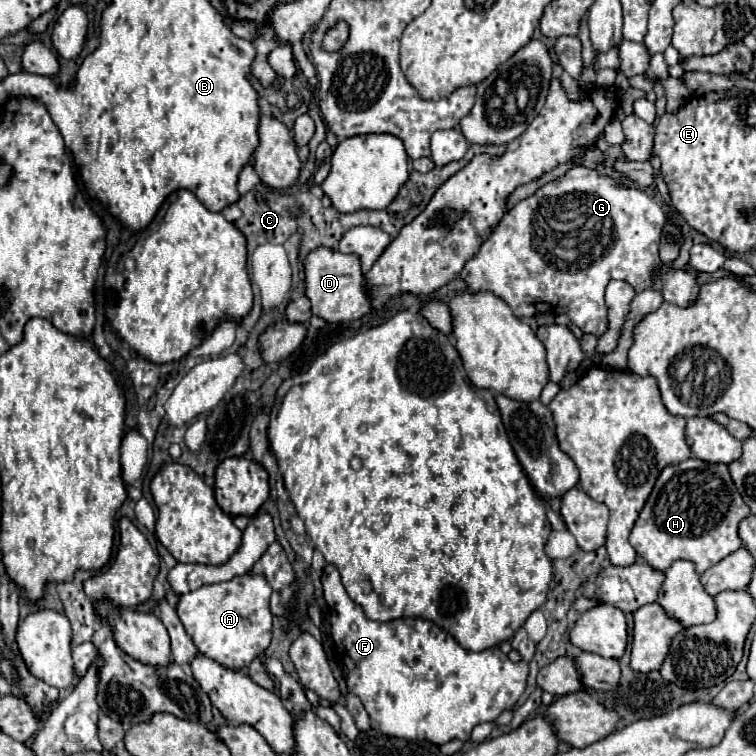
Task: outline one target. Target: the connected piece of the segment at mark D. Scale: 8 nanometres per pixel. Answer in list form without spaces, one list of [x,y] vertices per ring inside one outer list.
[[[317,248],[305,258],[305,294],[311,300],[313,314],[325,322],[351,322],[371,312],[371,298],[361,272],[361,260],[355,254],[343,254],[333,248]]]

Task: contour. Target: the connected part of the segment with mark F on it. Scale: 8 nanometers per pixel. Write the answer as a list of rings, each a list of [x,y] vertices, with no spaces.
[[[327,564],[321,576],[323,594],[331,610],[331,636],[347,668],[347,688],[359,696],[371,716],[371,728],[405,740],[429,740],[445,744],[453,738],[469,740],[471,730],[481,722],[495,722],[503,710],[511,710],[521,698],[527,682],[527,664],[513,664],[497,646],[483,652],[465,650],[449,632],[423,618],[399,618],[393,622],[371,622],[349,598],[341,584],[339,570]]]

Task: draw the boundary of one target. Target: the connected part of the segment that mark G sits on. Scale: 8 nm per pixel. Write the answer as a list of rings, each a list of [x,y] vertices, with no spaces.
[[[575,166],[567,170],[567,174],[539,188],[533,196],[515,204],[483,242],[479,254],[465,264],[459,278],[465,280],[467,292],[471,294],[493,292],[505,300],[517,318],[541,312],[567,314],[583,334],[599,338],[609,328],[607,308],[603,302],[609,280],[625,280],[635,288],[635,292],[655,286],[655,276],[661,266],[659,240],[663,224],[665,212],[647,192],[623,186],[613,176],[599,174],[597,170]]]

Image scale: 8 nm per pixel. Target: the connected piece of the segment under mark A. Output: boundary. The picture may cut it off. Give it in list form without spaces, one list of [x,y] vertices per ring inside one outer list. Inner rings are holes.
[[[237,576],[229,582],[201,586],[179,598],[177,614],[197,650],[225,668],[239,670],[261,656],[271,642],[271,588],[263,576]]]

